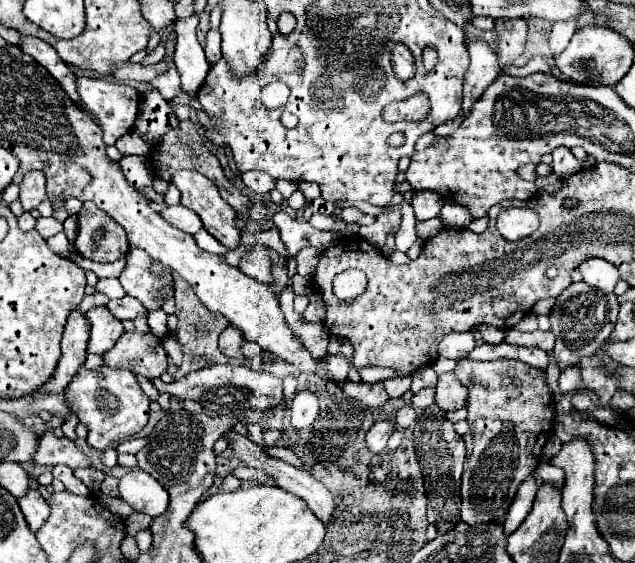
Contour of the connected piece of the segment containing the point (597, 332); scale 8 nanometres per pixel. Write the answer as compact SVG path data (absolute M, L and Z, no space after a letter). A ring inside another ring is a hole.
M584 281L572 283L556 301L550 317L552 333L556 335L556 345L552 355L558 363L558 369L564 371L566 367L578 363L584 355L594 355L600 349L600 343L610 337L614 323L618 319L618 299L616 295L594 295L594 289L588 287Z

